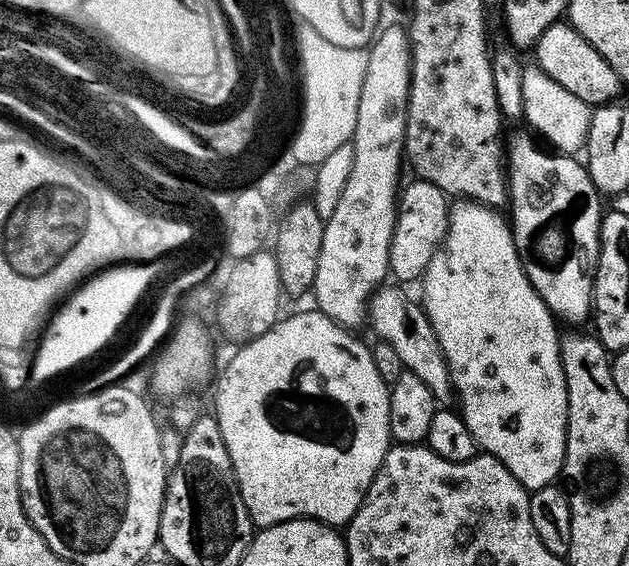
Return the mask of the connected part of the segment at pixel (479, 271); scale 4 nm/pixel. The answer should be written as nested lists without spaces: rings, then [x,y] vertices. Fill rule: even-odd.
[[[455,201],[451,203],[451,220],[447,236],[443,239],[442,245],[437,249],[433,261],[427,266],[427,272],[423,274],[421,286],[423,286],[423,299],[421,306],[426,311],[429,321],[433,325],[433,333],[437,335],[437,341],[445,353],[445,359],[451,370],[455,394],[457,396],[457,407],[463,416],[465,425],[469,425],[469,433],[479,442],[480,448],[486,454],[491,455],[517,481],[522,487],[526,487],[528,492],[536,491],[542,487],[550,487],[560,478],[563,470],[563,458],[565,457],[565,441],[567,440],[567,390],[565,389],[565,373],[563,372],[563,362],[559,352],[560,328],[557,320],[545,305],[545,301],[533,289],[529,277],[519,260],[519,254],[515,248],[515,239],[511,236],[511,225],[506,218],[503,219],[498,210],[494,207],[487,207],[484,203],[473,203],[470,201]]]

